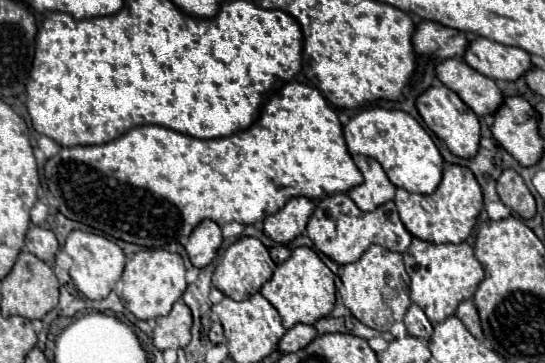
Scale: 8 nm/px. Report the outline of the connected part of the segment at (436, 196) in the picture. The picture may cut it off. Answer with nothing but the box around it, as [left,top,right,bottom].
[394,165,484,243]

